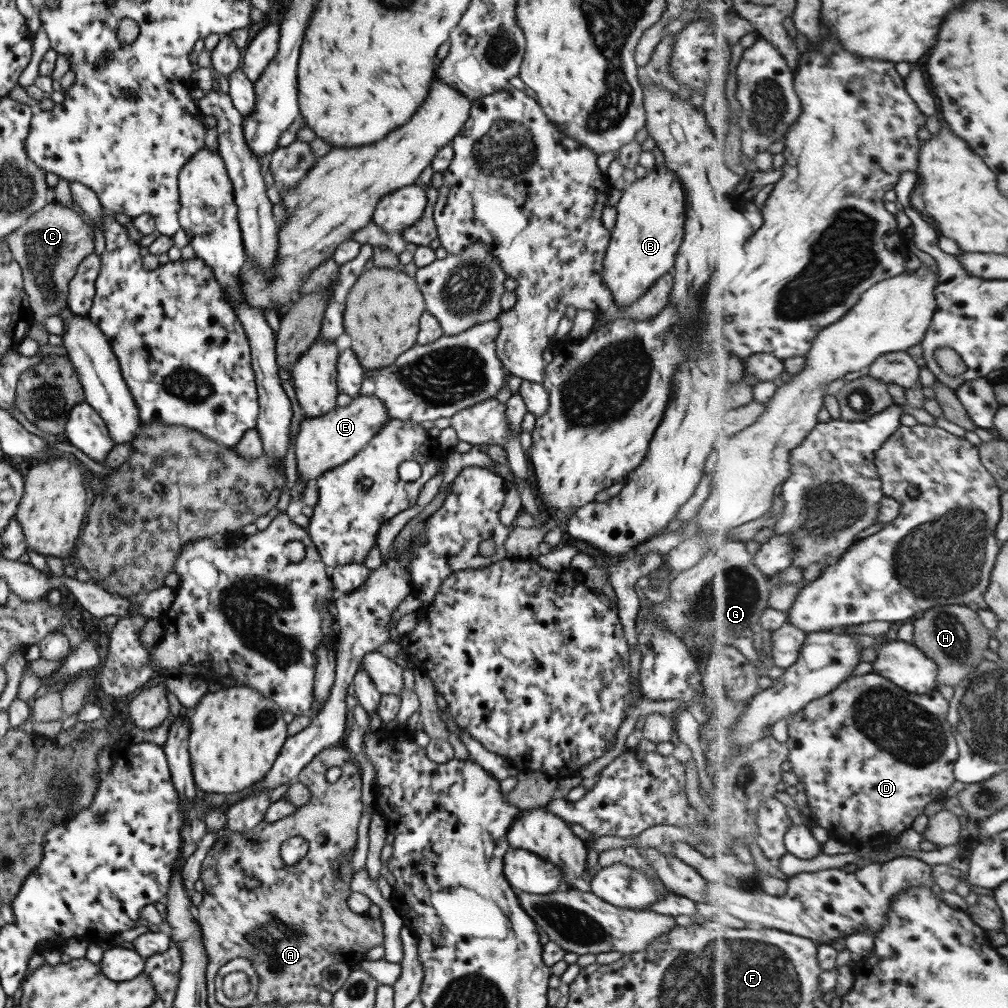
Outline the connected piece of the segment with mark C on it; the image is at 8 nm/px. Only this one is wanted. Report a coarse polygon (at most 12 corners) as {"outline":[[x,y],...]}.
{"outline":[[50,201],[5,236],[31,318],[66,308],[93,231]]}

